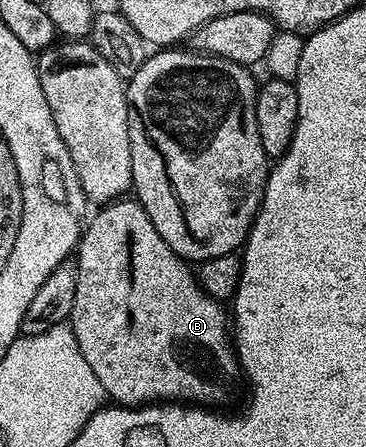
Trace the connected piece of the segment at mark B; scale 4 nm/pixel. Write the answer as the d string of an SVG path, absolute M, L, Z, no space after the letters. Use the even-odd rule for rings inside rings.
M125 196L117 201L101 205L100 210L87 223L86 229L81 233L76 263L76 291L74 292L74 308L70 325L74 336L78 340L78 348L82 356L86 356L86 364L94 368L94 376L102 384L105 395L113 403L121 406L139 408L149 404L199 404L205 408L219 407L219 402L232 390L232 385L238 378L238 359L234 349L233 339L230 337L230 318L217 299L212 298L200 287L199 277L194 273L193 267L185 259L174 253L158 236L157 229L150 224L150 214L139 201L131 202L131 197Z

